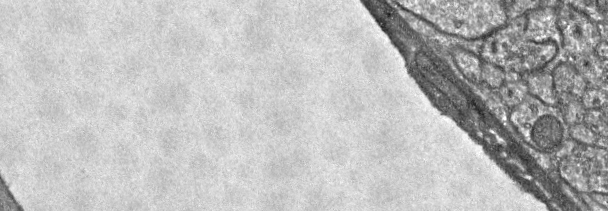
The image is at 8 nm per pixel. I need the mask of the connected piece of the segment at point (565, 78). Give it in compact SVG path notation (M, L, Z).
M573 61L558 65L553 71L554 90L560 107L568 103L581 100L588 84L583 76L576 70Z

